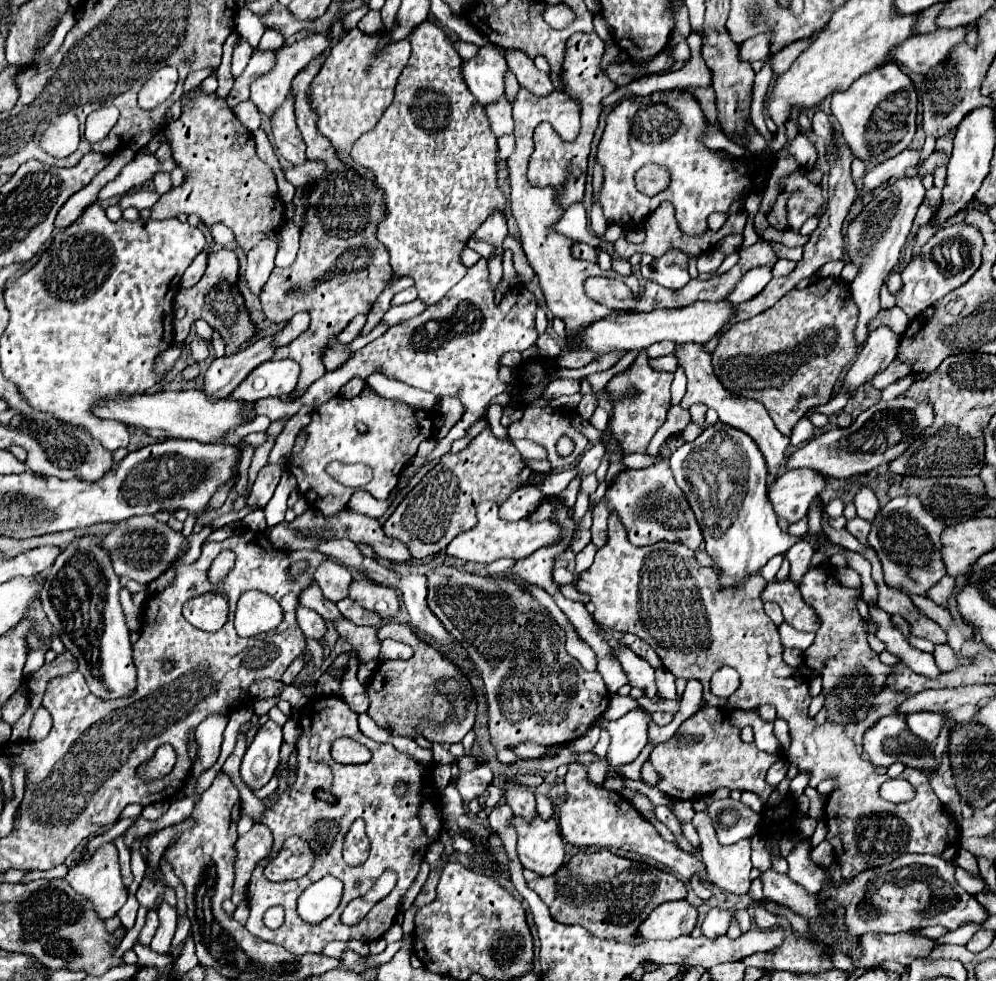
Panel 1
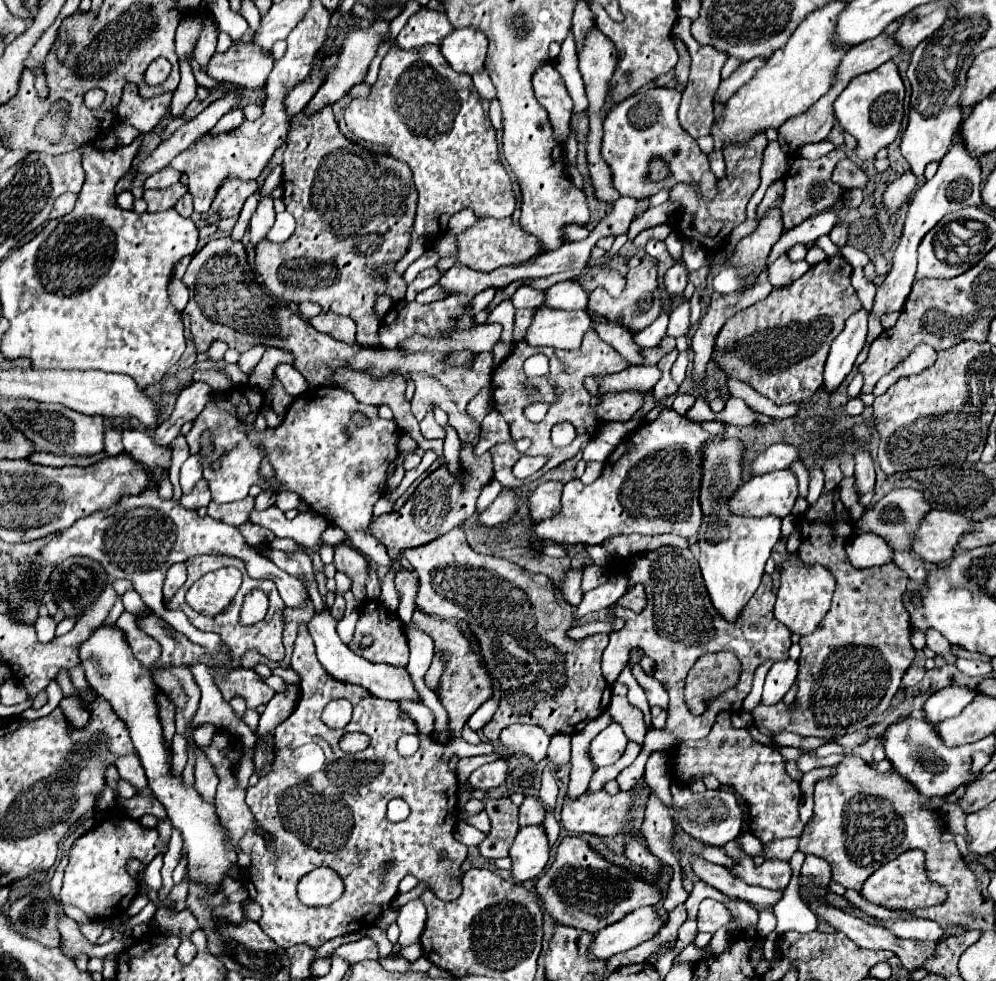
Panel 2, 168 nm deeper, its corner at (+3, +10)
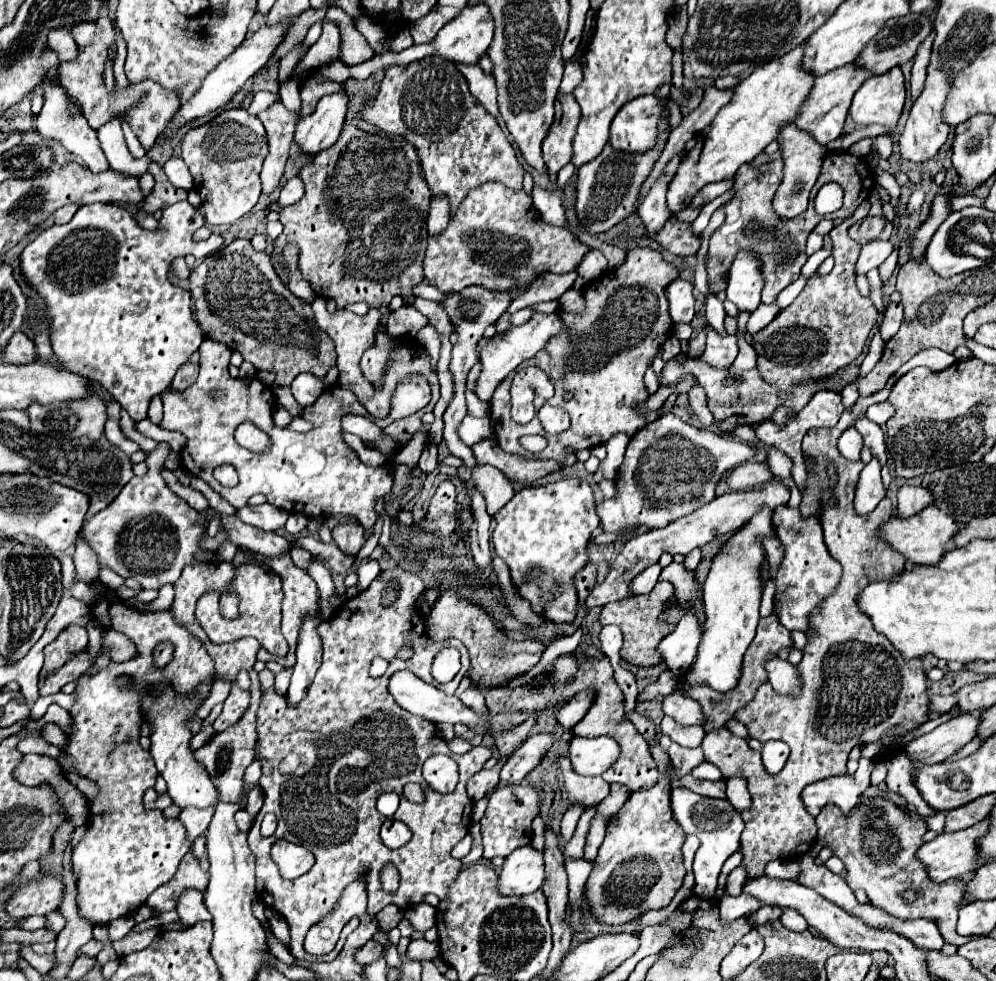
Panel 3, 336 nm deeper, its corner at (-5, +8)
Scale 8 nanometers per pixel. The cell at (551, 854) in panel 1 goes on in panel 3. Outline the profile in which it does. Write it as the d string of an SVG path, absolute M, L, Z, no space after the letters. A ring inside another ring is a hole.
M530 844L514 850L498 874L498 892L524 896L536 892L544 882L544 858Z

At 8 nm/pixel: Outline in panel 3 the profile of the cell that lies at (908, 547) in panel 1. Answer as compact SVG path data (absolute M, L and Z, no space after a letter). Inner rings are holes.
M904 484L898 488L898 514L902 518L910 518L912 514L920 512L924 506L928 506L932 502L932 494L926 488L920 486L910 486Z

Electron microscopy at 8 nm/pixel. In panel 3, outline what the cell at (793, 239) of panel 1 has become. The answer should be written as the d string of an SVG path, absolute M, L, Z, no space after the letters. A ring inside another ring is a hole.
M798 46L786 56L766 62L736 86L734 98L722 106L710 126L702 130L702 144L698 140L686 158L682 158L680 168L666 192L666 206L672 214L684 210L706 184L732 178L742 164L752 162L760 152L764 152L784 124L796 120L798 110L814 84L814 76L800 68L802 50L804 48Z

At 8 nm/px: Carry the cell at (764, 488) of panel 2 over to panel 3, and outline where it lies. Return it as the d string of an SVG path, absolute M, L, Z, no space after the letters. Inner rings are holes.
M770 482L764 490L750 490L750 492L728 492L716 500L712 500L706 506L700 506L698 510L694 510L694 514L688 514L686 518L678 518L678 522L670 522L670 526L662 528L662 530L646 530L646 532L636 532L628 538L628 542L624 544L622 552L614 558L614 562L610 564L610 570L606 574L606 578L590 592L590 596L586 598L586 608L596 608L596 606L604 606L608 602L620 602L632 596L630 590L630 582L634 580L634 576L638 576L638 572L646 570L646 566L652 566L660 560L660 556L664 552L676 556L676 554L688 554L694 548L702 548L704 544L712 542L714 538L730 532L730 530L738 530L740 526L744 526L764 504L770 506L772 510L786 504L790 498L790 490L784 488L782 484Z

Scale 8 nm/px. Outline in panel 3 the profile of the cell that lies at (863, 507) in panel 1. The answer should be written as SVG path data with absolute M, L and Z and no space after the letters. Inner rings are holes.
M864 416L864 418L860 418L860 420L856 422L856 430L862 434L864 444L866 444L866 446L870 446L872 454L876 454L876 456L878 456L880 464L886 464L887 447L882 428Z

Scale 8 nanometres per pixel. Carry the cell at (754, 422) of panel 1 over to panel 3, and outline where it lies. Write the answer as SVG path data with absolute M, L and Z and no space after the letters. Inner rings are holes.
M700 384L692 386L688 396L690 396L690 410L692 410L694 418L698 420L698 424L710 426L712 424L712 414L710 414L710 410L706 406L706 392L702 390L702 386Z

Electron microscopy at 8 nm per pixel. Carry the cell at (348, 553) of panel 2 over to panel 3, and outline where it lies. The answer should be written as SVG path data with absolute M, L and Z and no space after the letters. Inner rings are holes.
M354 520L338 524L332 530L332 538L338 544L338 548L342 552L346 552L346 554L356 554L364 546L364 542L366 542L364 528L358 522L354 522Z

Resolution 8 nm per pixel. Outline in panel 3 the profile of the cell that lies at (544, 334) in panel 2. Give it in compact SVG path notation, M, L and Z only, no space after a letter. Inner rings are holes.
M554 312L554 314L534 314L526 324L518 326L518 328L512 328L510 332L506 332L504 336L496 338L496 340L490 340L488 346L482 348L480 352L480 364L482 364L482 370L480 370L480 376L476 380L476 388L474 388L474 394L478 396L478 400L482 402L490 402L496 386L512 372L516 370L524 360L530 360L540 348L544 348L544 344L562 330L562 320L560 316Z

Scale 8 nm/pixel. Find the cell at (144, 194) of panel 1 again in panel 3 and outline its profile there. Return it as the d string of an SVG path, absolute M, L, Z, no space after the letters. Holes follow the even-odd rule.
M170 158L166 164L164 164L164 172L168 176L168 180L174 184L174 186L180 186L184 190L190 190L192 188L192 176L186 168L186 164L180 160L180 158Z

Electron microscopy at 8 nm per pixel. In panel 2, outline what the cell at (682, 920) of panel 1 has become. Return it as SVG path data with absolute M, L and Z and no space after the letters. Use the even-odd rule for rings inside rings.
M642 906L624 916L620 922L596 932L590 954L604 960L618 952L626 952L646 940L652 940L664 924L666 920L654 906Z

